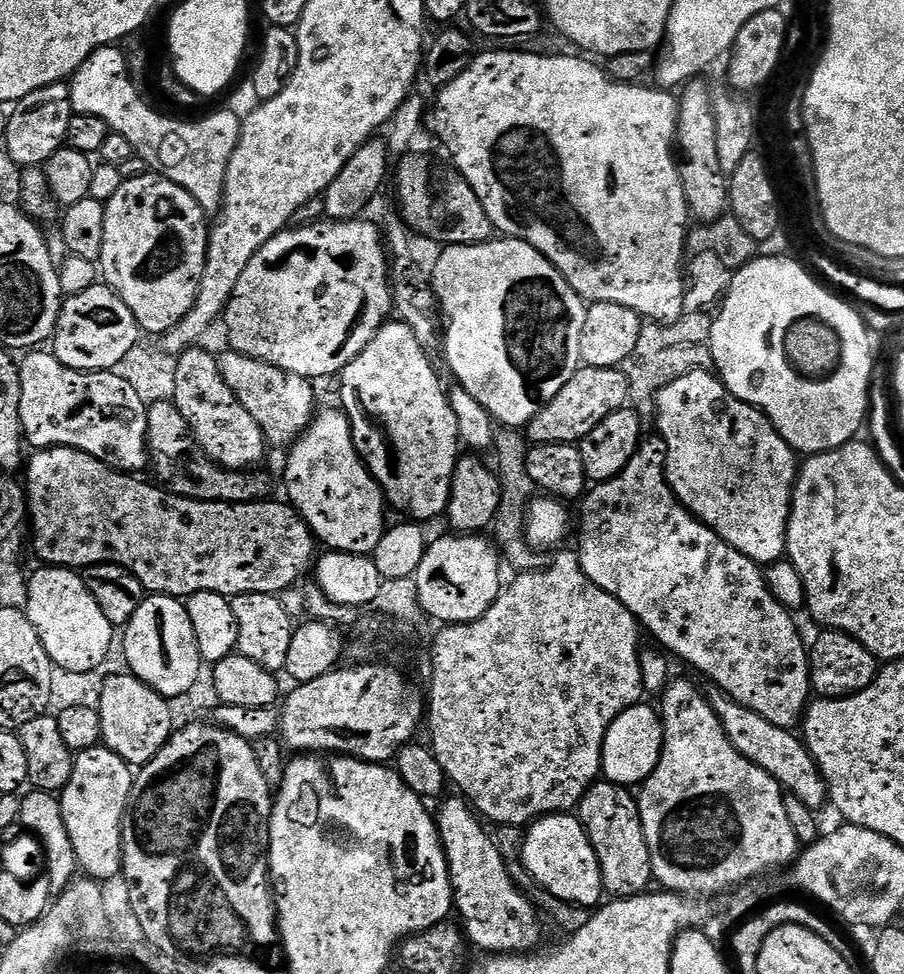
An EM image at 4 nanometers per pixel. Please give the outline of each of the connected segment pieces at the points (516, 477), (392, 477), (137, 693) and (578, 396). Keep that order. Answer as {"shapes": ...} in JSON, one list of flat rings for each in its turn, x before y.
{"shapes":[[[495,425,492,436,492,452,496,454,494,471,499,478,500,498,498,511,491,520,491,526,488,529,491,539,499,548,507,564,512,566,518,574,548,569,553,562,553,555,549,551,533,548,527,538,528,507,535,499,538,490,526,468,529,449,527,439,519,429,508,428,504,425]],[[401,322,384,324,370,338,366,350,354,358,339,373,339,407,348,417,352,427,352,441,356,453,364,461,369,474,380,484,384,499,401,512,401,517,416,522,443,517,448,511,448,499,452,489,452,475,456,462,462,455,458,421,448,401,445,385,440,385,440,376,431,364,429,353,418,344,414,330]],[[123,675,110,677,100,688,100,738,103,747,114,750,118,758,133,766,143,766,149,764,154,754,158,754,158,750,162,750,162,746,166,746,172,737,174,723,172,724,172,708,168,705,171,703,138,677]],[[582,366,558,390,558,394,544,407,528,425,526,436,533,445,576,444,584,440,602,418,614,414,629,403,630,385,626,374,620,368,590,368]]]}

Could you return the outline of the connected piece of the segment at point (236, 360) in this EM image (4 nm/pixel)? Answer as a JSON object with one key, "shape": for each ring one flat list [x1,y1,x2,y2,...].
{"shape":[[231,350,219,353,218,370,226,386,234,390,234,398,238,398,238,402,246,406,250,418,258,422,264,439,269,445,295,444,318,411,316,392,312,389,315,388,313,381,307,380,305,376,290,374,270,362,262,362,258,358,250,358,242,355,241,352]]}

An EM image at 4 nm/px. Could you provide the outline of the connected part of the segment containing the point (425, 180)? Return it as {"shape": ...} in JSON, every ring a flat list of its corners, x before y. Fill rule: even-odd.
{"shape":[[414,154,400,157,394,168,394,180,395,176,396,196,400,199,398,212,413,233,421,232,422,235,437,240,440,246,474,246,493,239,494,229,490,218,482,202,478,202,478,194,474,194,463,176,452,174,440,188,435,174,432,173,431,162,424,156]]}

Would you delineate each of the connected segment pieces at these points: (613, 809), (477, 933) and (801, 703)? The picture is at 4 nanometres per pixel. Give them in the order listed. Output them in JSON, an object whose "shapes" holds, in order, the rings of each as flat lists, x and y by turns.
{"shapes":[[[597,782,580,799,578,819,596,851,604,891,609,897,639,896,649,891,652,879,650,850,642,830,640,805,623,784]],[[449,795,443,801,445,804,441,806,440,813,435,813,434,819,440,832,440,845,444,847,448,860,454,908,464,919,463,931,473,945,476,943,484,951,481,953,527,954,539,945,536,943,540,940,536,908,508,877,508,864,499,846,484,833,481,817,463,795,455,795]],[[658,434,651,435,645,435,641,439,639,446,636,447,634,458,630,458,630,462,626,462,626,466,617,476,609,480,599,481,593,487,596,489,593,492,591,489,583,497,582,503,579,505,579,507,581,506,580,548,578,547,582,570,586,574,586,578,590,578,590,582,594,582,602,590,606,590,611,596,618,598,618,602,622,602,622,606,626,606,626,610,634,613,640,622,641,629,647,635,649,632,657,640,653,641,665,653,671,654,673,657,675,657,674,655,681,656,686,663,693,664,702,675,709,676,716,683,715,687,719,691,726,693,734,702,746,706,746,710,754,710,754,714,762,714,762,718,766,718,766,722,774,722,774,726,795,729,803,721,813,691,810,675,810,652,806,644,804,648,804,640,800,637,795,622,792,621,795,620,793,613,783,608,774,598,774,594,770,594,768,584,764,580,765,569,761,565,746,558,746,554,734,550,734,546,726,543,718,533,710,530,702,521,696,519,691,512,687,512,680,505,680,501,676,499,672,488,668,485,668,476,664,472,664,462,668,454,664,440]]]}

